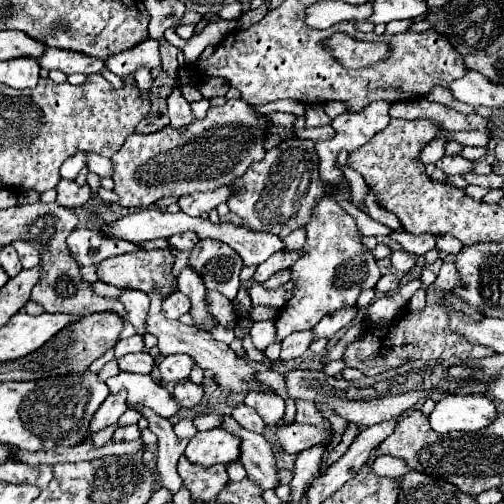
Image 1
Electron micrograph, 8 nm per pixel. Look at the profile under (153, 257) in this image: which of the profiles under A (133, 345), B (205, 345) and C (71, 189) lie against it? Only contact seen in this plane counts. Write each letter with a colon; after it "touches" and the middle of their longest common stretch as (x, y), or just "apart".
A: apart
B: touches (158, 290)
C: apart

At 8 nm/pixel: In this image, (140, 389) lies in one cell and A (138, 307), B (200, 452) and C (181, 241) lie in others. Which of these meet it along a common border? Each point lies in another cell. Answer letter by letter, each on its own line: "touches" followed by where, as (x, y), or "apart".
A: apart
B: apart
C: apart

